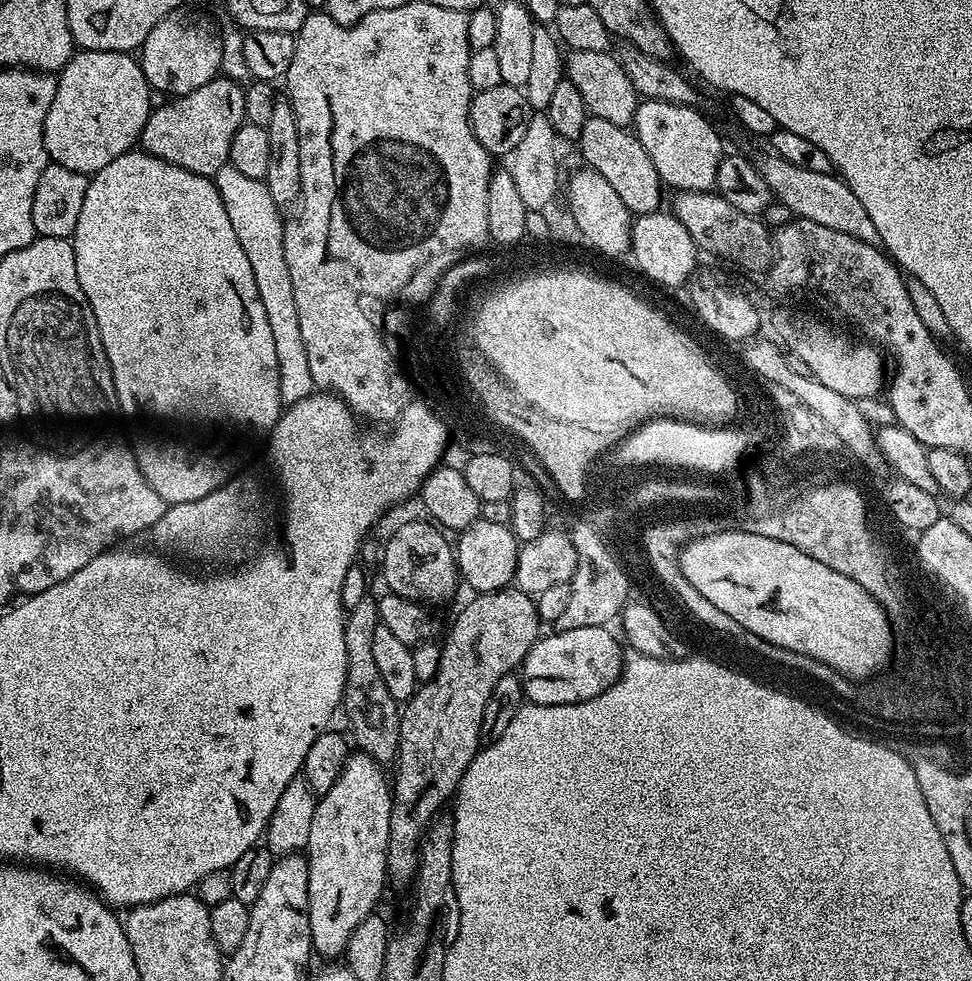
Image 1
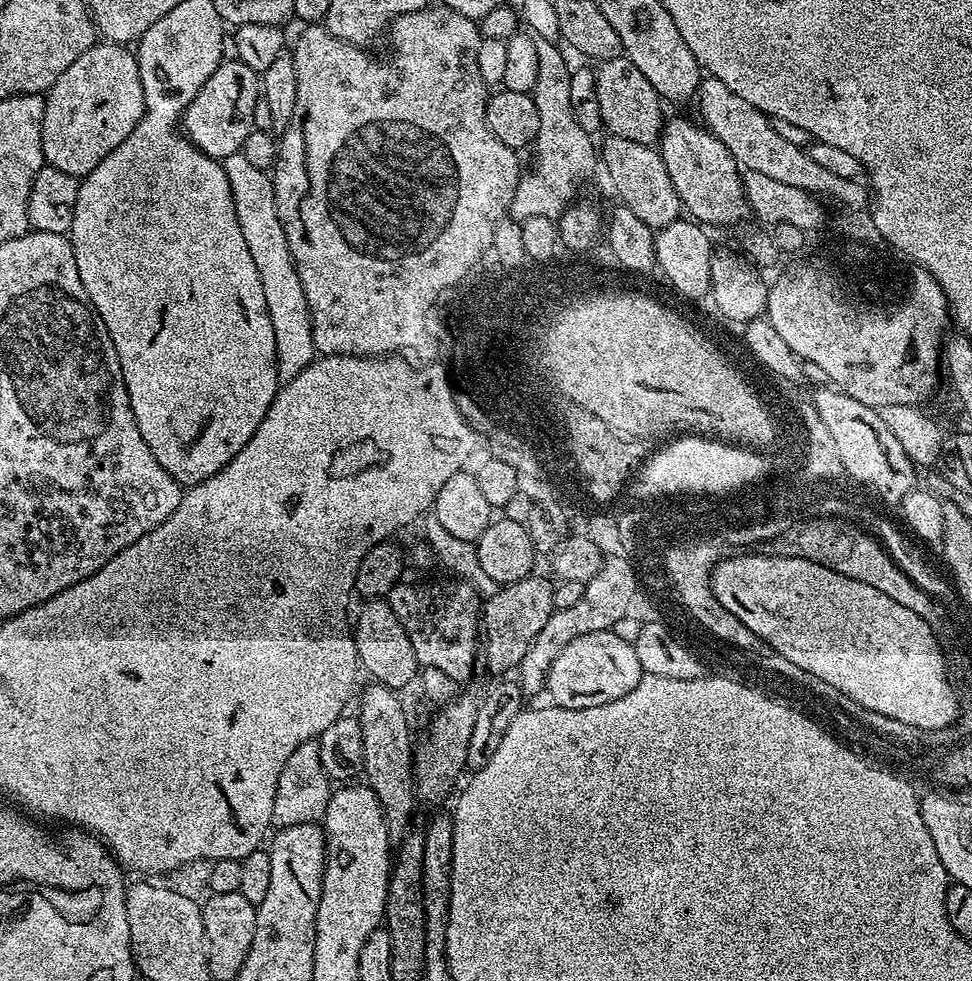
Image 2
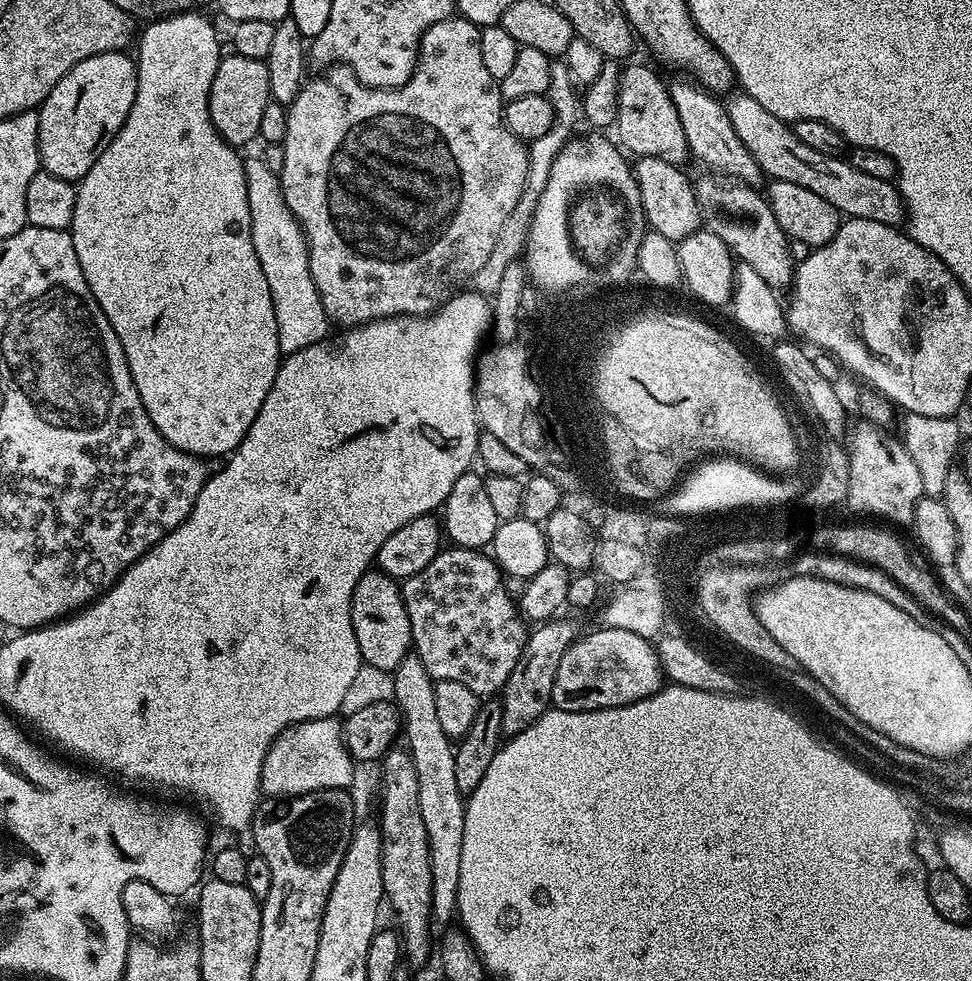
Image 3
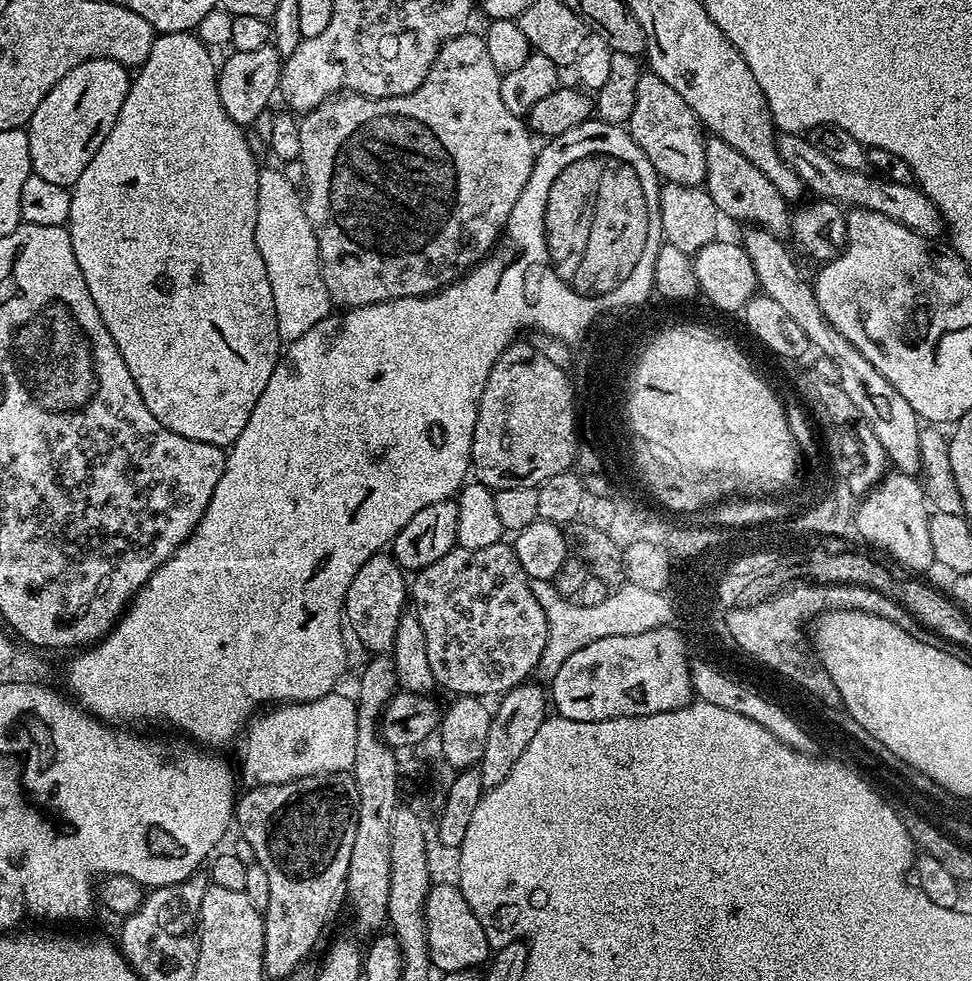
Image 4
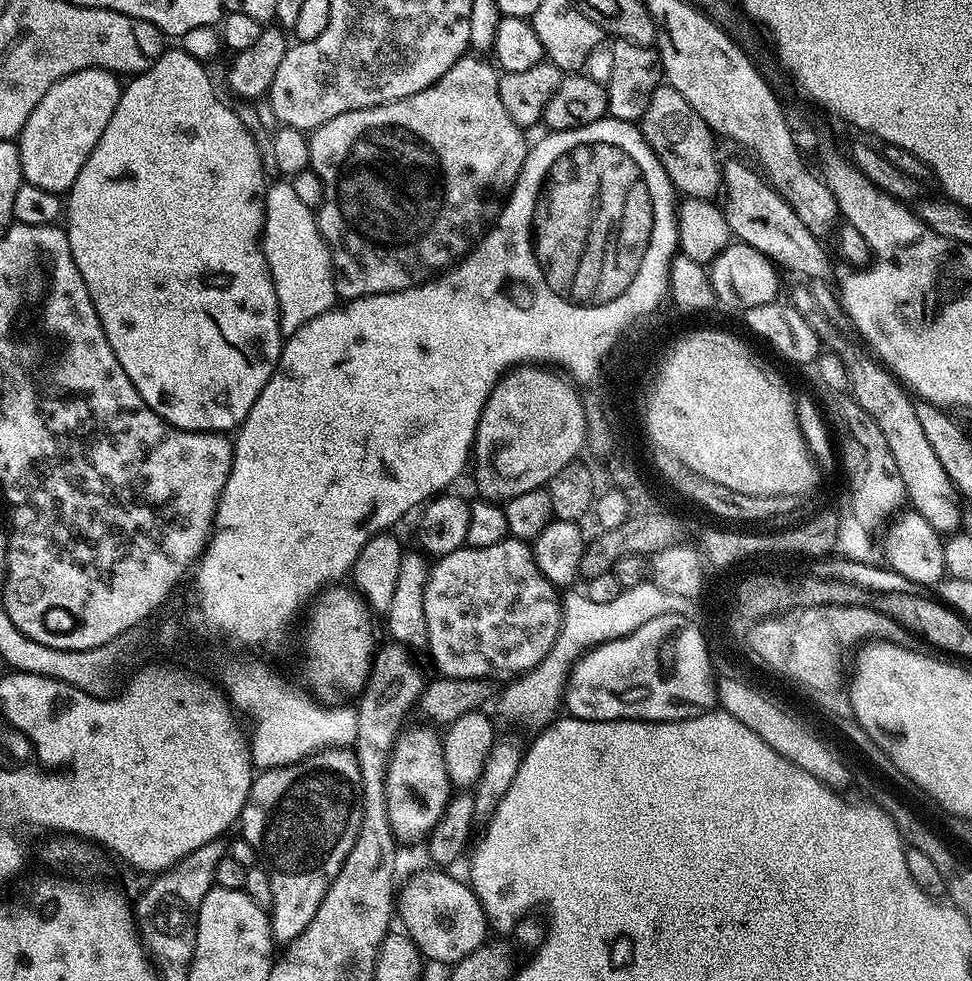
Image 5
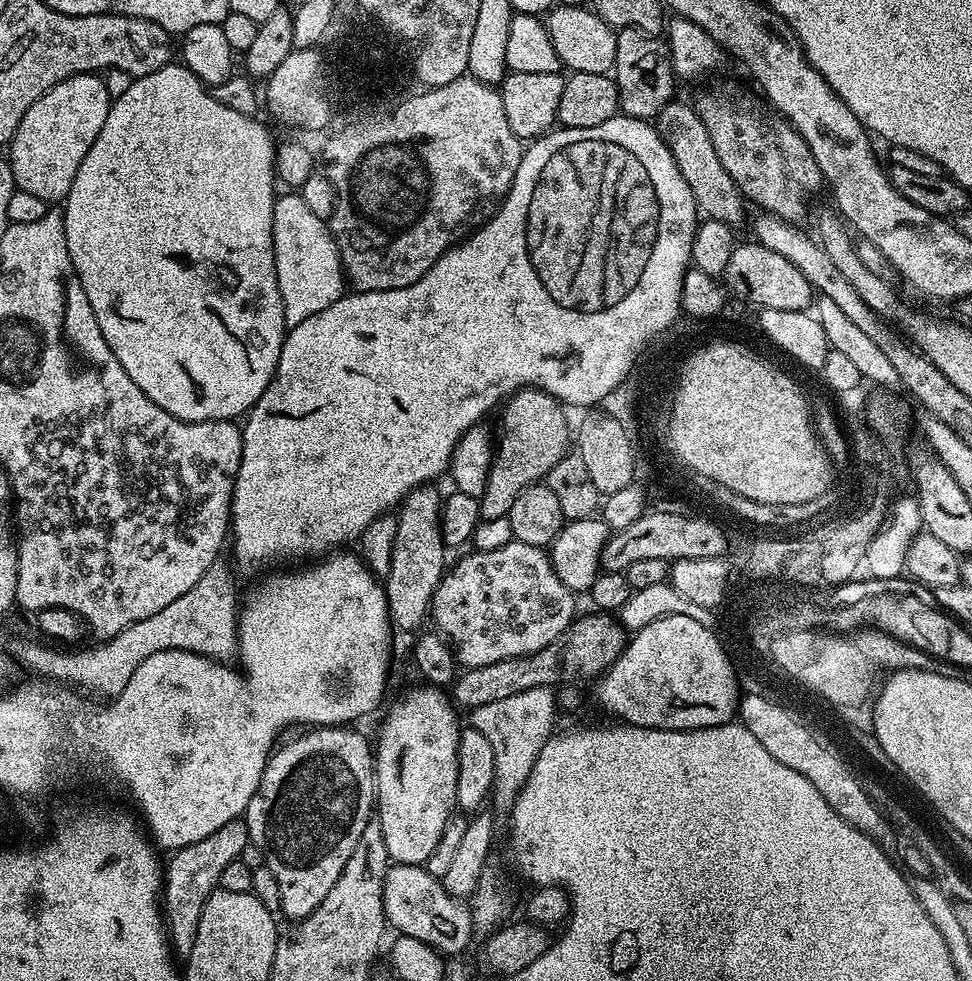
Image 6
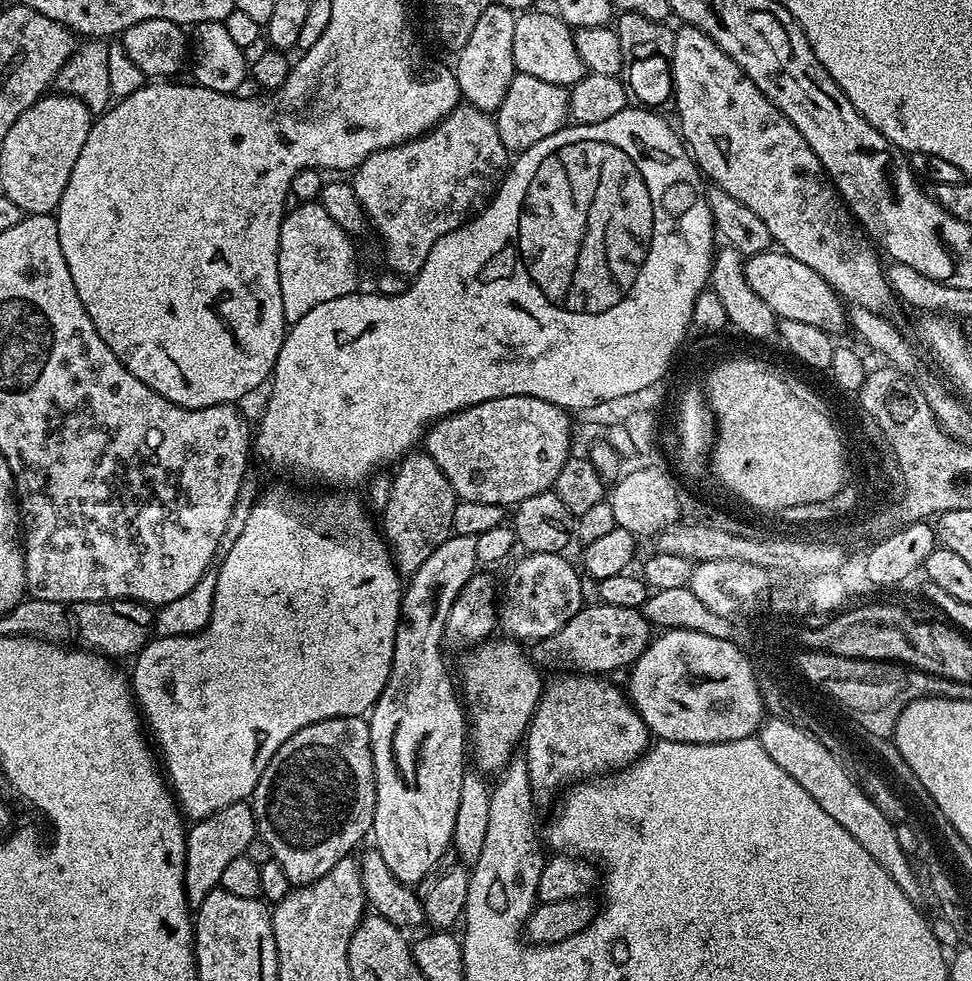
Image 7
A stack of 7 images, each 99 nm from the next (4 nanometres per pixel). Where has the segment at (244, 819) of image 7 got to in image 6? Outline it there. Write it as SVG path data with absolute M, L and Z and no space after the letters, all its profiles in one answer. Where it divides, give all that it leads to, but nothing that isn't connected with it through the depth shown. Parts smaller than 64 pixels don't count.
M238 819L226 822L226 826L214 830L214 834L185 848L175 849L169 855L172 857L166 860L162 872L162 915L168 939L177 957L186 958L190 954L198 934L198 918L202 918L202 906L210 894L220 887L222 870L226 870L230 862L241 859L249 848L247 823Z

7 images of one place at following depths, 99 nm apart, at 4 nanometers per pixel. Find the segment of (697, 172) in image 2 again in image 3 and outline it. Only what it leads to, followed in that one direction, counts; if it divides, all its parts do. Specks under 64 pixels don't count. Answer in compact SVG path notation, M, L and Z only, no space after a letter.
M720 178L712 179L716 180L699 181L697 179L694 184L703 227L709 232L718 234L718 238L722 238L722 242L726 242L726 246L732 251L733 257L737 261L749 265L771 288L775 290L787 289L791 285L794 275L794 262L790 258L790 250L788 249L789 239L782 230L782 226L778 226L778 218L774 218L767 199L761 193L759 196L755 187L739 182L725 182Z

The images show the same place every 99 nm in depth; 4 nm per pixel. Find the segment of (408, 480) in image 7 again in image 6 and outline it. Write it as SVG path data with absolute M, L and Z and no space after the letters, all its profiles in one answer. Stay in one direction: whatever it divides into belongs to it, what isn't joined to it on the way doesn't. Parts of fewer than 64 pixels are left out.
M421 486L398 505L398 532L394 534L394 554L384 589L393 629L412 632L423 620L429 619L432 595L446 571L446 545L440 533L441 503L441 493L436 493L432 486Z

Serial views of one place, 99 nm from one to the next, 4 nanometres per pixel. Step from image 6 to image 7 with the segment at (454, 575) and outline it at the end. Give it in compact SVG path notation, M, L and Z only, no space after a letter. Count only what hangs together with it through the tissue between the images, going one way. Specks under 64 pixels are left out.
M529 552L527 554L521 555L521 560L517 562L516 565L513 566L512 569L508 572L508 581L503 581L502 584L502 607L498 612L498 628L504 632L503 635L505 637L511 638L517 642L525 642L524 640L535 642L537 640L541 640L542 638L546 638L547 636L554 635L558 630L562 630L562 626L566 626L566 622L570 622L570 618L574 618L574 614L578 614L581 608L585 607L586 599L584 600L584 584L580 581L581 573L578 571L576 573L576 568L571 564L568 560L563 560L565 557L561 555L559 552Z

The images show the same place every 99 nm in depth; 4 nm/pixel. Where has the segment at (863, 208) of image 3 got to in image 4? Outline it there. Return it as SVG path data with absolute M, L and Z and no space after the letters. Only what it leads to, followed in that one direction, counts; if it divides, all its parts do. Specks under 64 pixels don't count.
M785 133L779 139L780 153L783 160L787 162L795 173L805 183L805 187L817 197L833 201L841 206L847 206L849 209L854 208L869 208L871 212L878 212L886 214L890 218L894 218L896 222L902 226L906 226L910 230L914 230L914 234L922 234L931 240L940 240L946 232L946 225L944 222L944 214L938 206L934 206L934 202L930 199L920 187L916 184L903 184L902 182L890 182L885 180L879 174L871 174L867 171L855 172L854 170L846 170L842 166L838 166L838 162L831 162L830 158L826 156L825 152L820 149L817 143L811 139L806 140L807 137L799 133Z

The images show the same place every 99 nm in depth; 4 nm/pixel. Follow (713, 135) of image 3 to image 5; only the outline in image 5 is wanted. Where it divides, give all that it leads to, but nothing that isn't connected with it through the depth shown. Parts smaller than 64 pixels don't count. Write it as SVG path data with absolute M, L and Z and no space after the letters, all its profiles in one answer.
M725 159L722 164L722 207L733 237L739 243L754 246L754 250L763 252L769 260L780 266L785 264L794 272L804 276L826 275L828 256L816 241L819 240L817 233L811 232L763 175L752 168L747 168L740 160Z

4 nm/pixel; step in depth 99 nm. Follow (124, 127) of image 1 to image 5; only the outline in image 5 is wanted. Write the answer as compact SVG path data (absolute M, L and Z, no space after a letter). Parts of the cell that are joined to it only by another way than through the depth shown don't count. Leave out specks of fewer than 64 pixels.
M91 68L78 70L78 74L70 74L46 90L46 98L34 106L34 114L26 118L26 126L18 137L22 174L27 183L57 194L67 193L74 186L78 174L82 174L82 166L86 166L86 158L90 158L94 146L98 146L98 138L102 138L102 130L106 130L106 125L110 123L114 106L118 106L122 84L116 80L119 80L117 73L107 72L105 68Z

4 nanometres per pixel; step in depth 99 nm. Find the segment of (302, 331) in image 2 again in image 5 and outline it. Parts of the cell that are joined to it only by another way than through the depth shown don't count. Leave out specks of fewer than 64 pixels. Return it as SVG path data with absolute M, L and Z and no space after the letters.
M280 182L284 184L272 184L267 185L264 193L264 230L262 233L262 247L264 250L264 257L268 263L268 269L272 275L272 281L274 282L274 290L276 291L276 297L280 303L280 331L285 337L292 336L297 332L302 325L306 322L310 322L318 314L328 312L337 303L338 297L336 295L336 277L334 275L334 269L332 266L332 253L328 251L328 244L322 238L320 228L316 225L316 212L313 209L308 209L308 204L302 197L296 193L295 183L292 182Z

